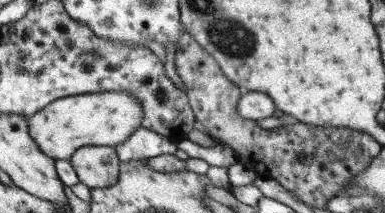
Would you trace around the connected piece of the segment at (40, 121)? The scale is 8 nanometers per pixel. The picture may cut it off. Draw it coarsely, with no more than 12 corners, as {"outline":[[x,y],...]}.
{"outline":[[129,92],[53,100],[27,117],[45,155],[116,147],[142,125]]}

